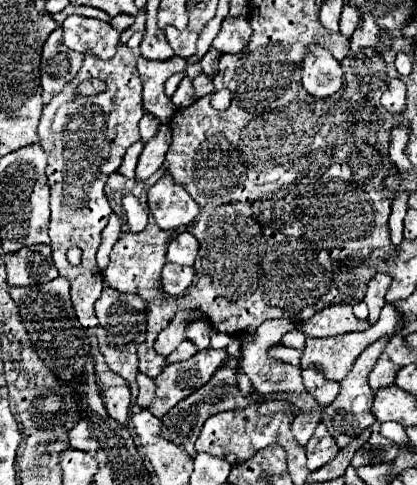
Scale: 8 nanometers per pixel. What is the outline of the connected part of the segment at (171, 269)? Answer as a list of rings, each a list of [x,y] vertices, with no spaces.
[[[165,264],[161,274],[161,284],[167,294],[183,294],[193,282],[193,268],[179,264]]]

